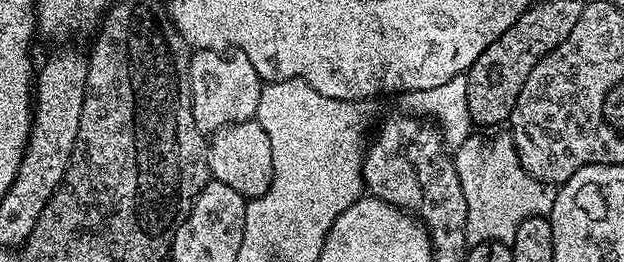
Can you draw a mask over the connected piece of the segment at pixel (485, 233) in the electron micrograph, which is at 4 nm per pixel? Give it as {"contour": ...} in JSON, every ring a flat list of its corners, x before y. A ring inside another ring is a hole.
{"contour":[[472,135,453,154,456,175,466,200,467,242,513,242,516,227,524,219,549,214,554,205,555,190,536,180,518,161,518,150,509,135,481,141]]}

